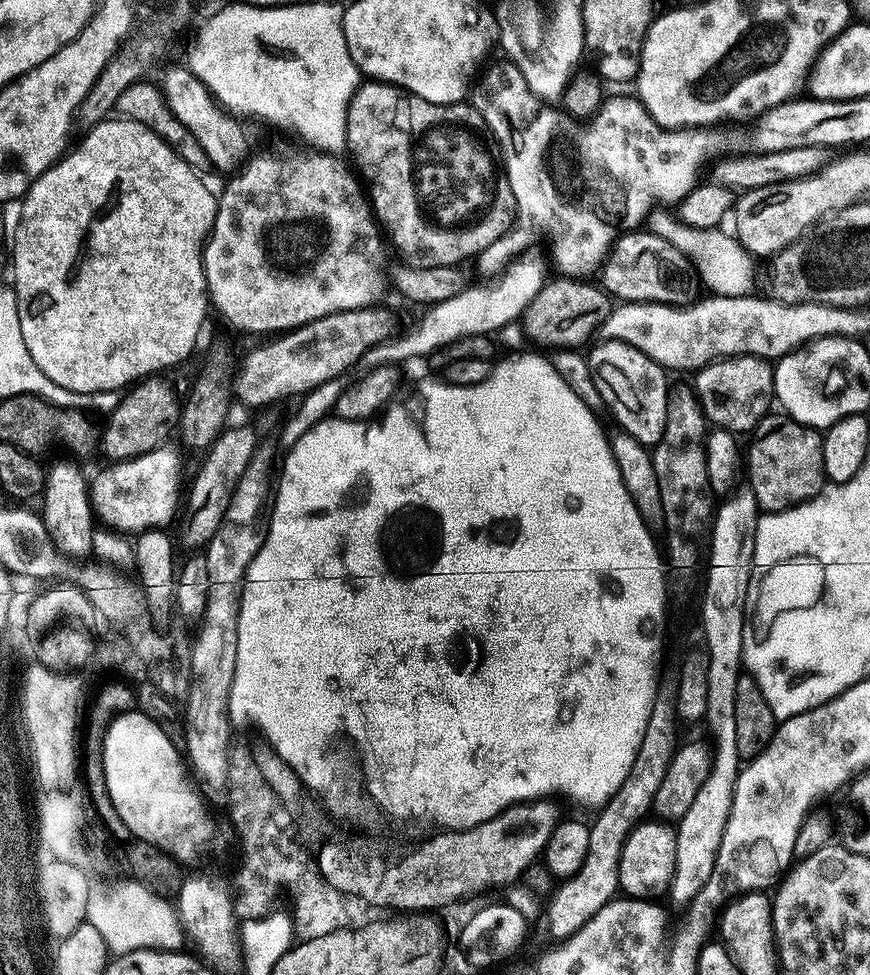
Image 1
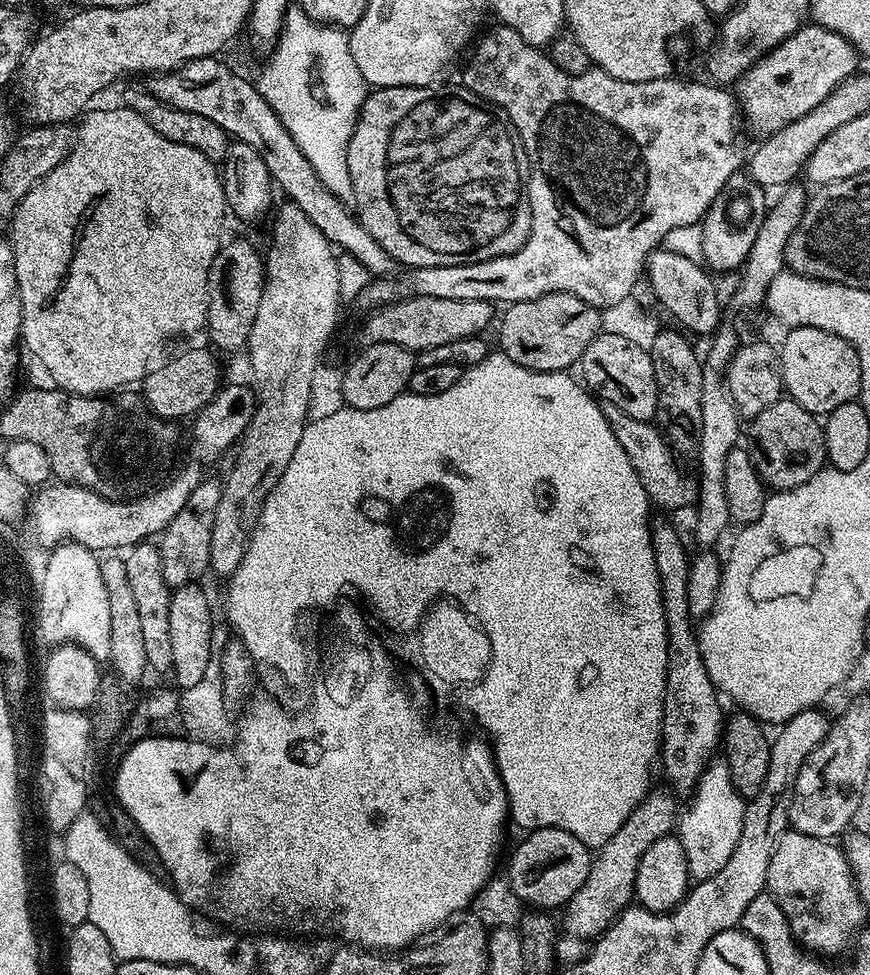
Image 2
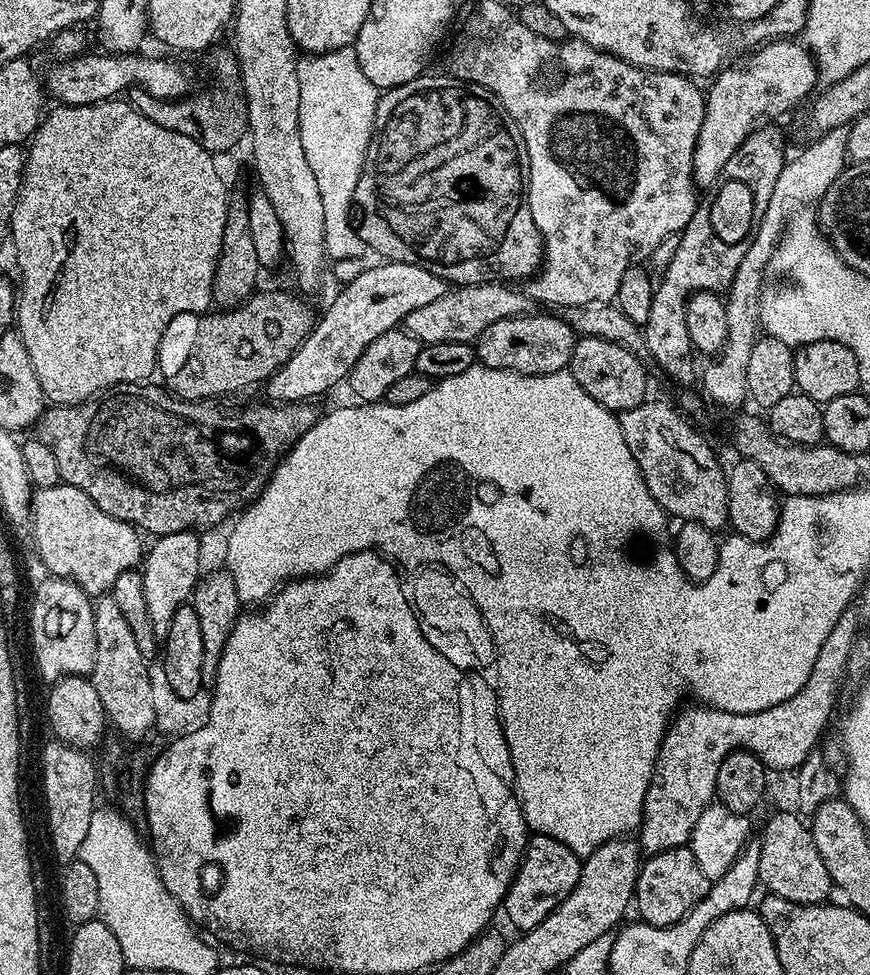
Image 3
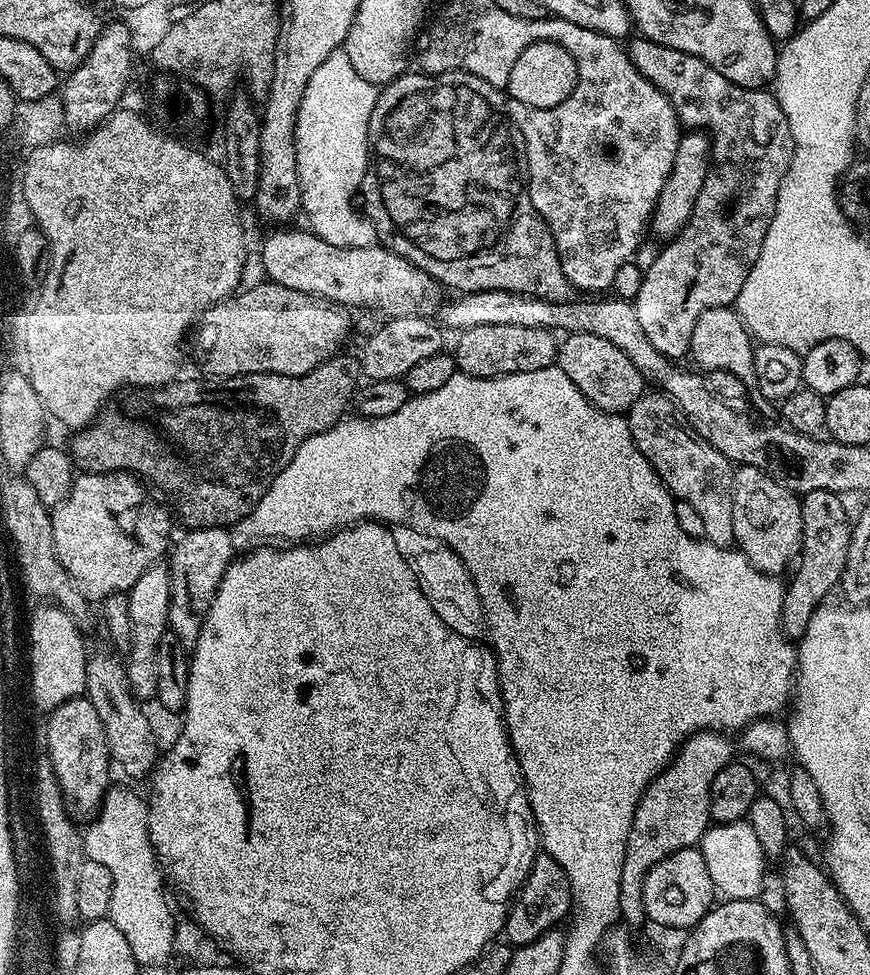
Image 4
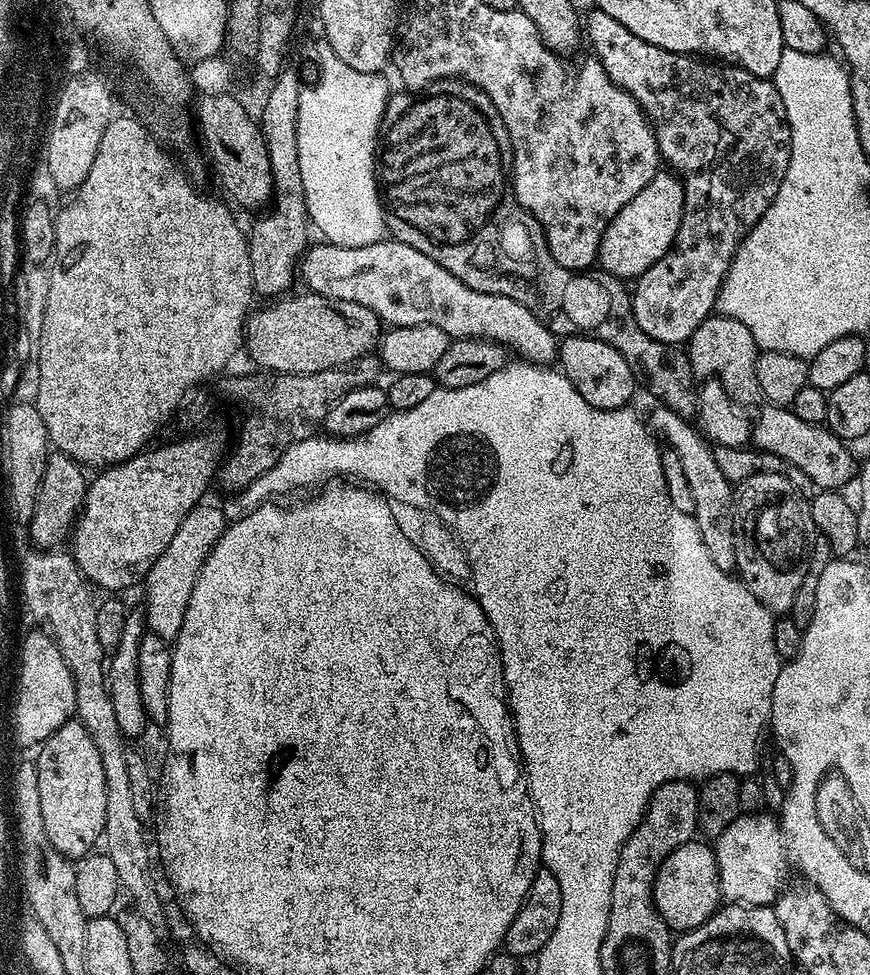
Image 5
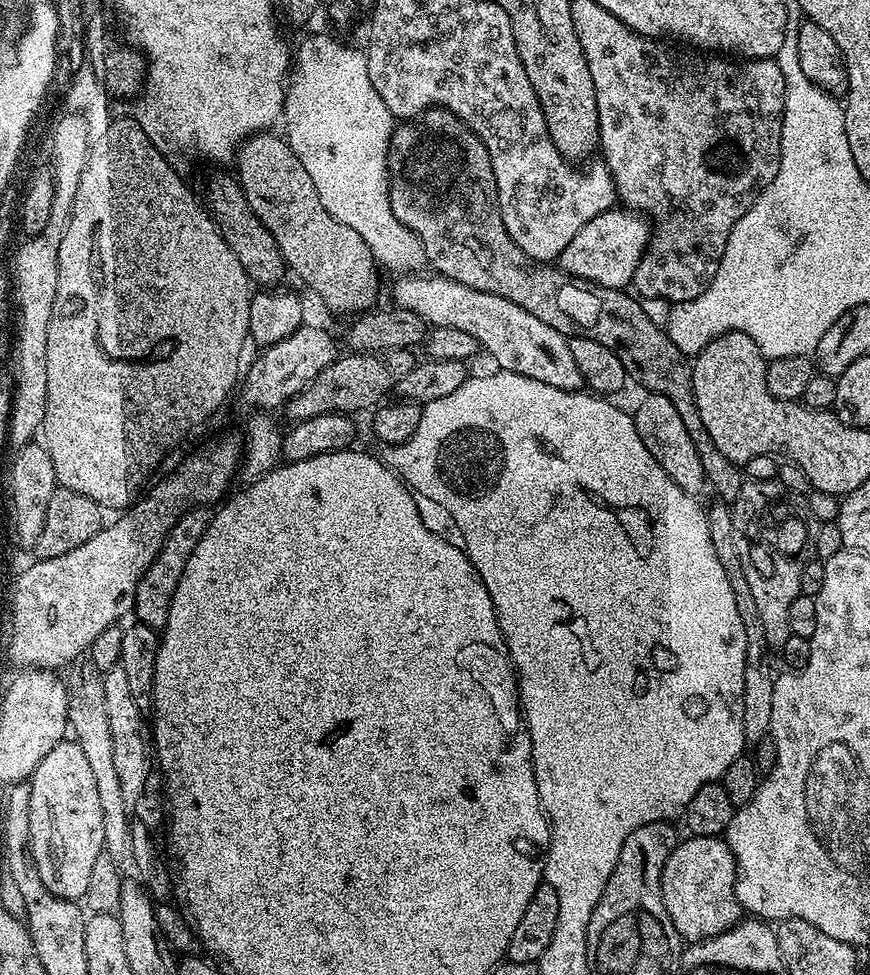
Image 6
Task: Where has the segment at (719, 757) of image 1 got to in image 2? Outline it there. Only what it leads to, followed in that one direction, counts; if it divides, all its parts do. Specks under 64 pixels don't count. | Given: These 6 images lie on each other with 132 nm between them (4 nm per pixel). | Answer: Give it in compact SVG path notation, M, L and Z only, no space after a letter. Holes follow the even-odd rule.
M713 762L705 768L690 799L692 805L688 813L685 816L683 813L678 820L678 838L686 854L689 877L699 882L718 874L718 870L726 866L730 854L734 854L734 846L738 846L738 838L742 834L746 800L738 794L732 784L730 770L723 762Z

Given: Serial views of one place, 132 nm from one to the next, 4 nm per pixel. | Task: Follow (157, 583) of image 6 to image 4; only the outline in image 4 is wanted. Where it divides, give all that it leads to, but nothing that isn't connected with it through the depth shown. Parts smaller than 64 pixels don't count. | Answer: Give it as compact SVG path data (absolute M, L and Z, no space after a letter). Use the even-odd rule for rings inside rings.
M227 527L219 528L194 528L183 533L185 536L180 541L175 541L171 549L172 564L170 563L169 584L170 584L170 606L168 627L172 633L182 641L185 649L192 649L196 644L198 634L202 630L204 616L208 612L210 602L214 598L217 586L222 582L224 571L234 559L232 546L232 534Z

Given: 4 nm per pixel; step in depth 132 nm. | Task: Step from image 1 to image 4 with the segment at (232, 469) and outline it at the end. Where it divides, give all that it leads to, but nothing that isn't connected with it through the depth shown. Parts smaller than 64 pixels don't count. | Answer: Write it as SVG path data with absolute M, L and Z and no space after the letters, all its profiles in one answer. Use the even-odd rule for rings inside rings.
M155 564L147 569L128 591L130 602L130 622L133 625L134 638L131 650L127 653L124 665L130 691L138 701L148 702L155 699L157 692L157 650L168 631L170 606L169 569Z

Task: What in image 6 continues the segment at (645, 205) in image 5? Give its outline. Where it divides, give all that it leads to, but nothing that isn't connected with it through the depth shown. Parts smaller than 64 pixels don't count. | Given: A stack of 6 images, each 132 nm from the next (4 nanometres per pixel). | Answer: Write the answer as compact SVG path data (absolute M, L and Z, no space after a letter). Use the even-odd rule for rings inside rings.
M613 206L608 212L590 218L570 246L562 250L558 264L572 278L598 288L627 289L635 281L638 262L648 251L650 224L641 213Z

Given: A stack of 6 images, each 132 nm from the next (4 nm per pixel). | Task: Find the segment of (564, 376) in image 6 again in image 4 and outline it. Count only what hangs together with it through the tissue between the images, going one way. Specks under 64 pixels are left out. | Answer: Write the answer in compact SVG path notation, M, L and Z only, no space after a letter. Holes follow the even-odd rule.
M272 230L260 248L260 260L269 281L290 290L324 296L335 304L365 304L385 312L385 317L419 316L427 313L430 278L391 247L339 248L321 240L315 232Z

